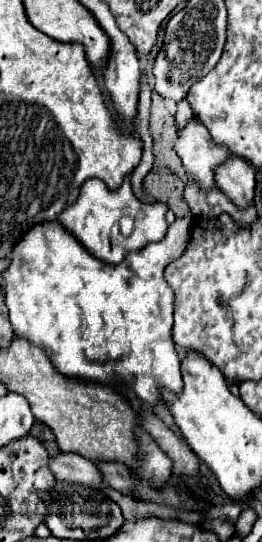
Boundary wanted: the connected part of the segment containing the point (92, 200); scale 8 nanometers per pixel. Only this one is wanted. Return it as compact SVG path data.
M127 176L123 188L111 192L101 180L87 180L81 186L81 194L75 204L67 206L59 214L59 222L99 260L119 264L129 252L145 248L149 242L159 242L167 234L165 212L167 204L143 204L131 192L131 178Z

